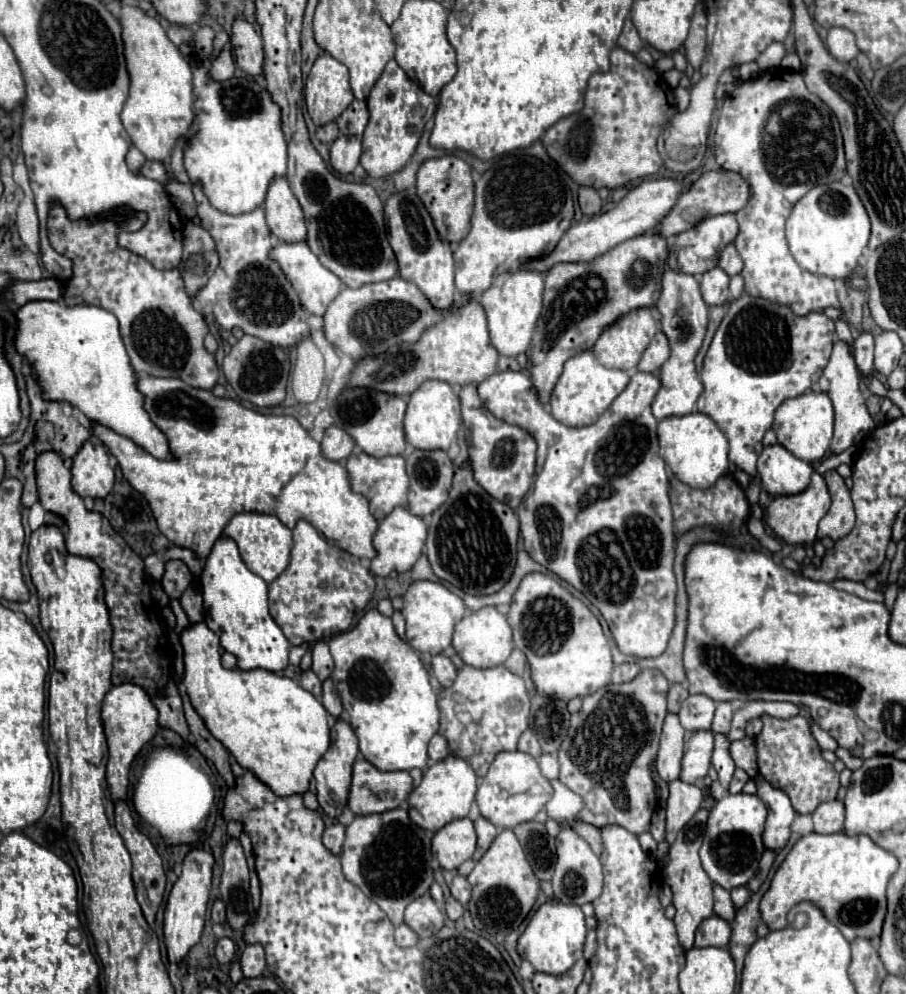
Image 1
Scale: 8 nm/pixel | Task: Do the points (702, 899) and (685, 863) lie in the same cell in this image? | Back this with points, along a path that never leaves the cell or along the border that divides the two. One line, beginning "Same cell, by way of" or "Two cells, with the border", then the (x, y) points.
Same cell, by way of (694, 872)

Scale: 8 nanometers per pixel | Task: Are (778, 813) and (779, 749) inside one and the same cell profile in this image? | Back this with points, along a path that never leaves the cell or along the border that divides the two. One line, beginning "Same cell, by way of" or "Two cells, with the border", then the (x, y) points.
Two cells, with the border (758, 774), (761, 774), (761, 777), (769, 785), (781, 789), (781, 791), (785, 792), (785, 795), (789, 796), (796, 814)

